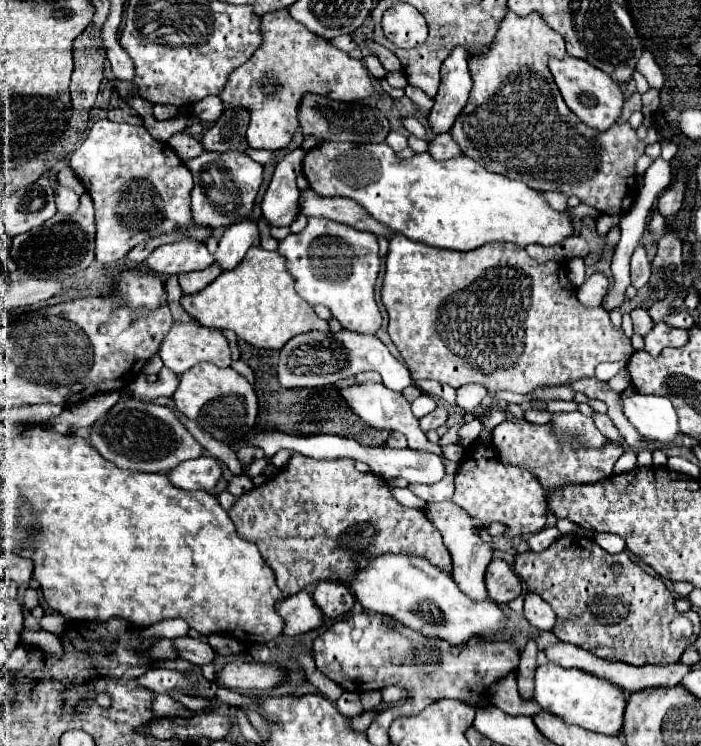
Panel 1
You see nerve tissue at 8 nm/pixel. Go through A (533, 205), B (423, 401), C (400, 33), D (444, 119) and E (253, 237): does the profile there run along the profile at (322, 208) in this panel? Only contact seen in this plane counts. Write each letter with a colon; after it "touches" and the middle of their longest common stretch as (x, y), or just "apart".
A: touches (358, 204)
B: apart
C: apart
D: apart
E: apart

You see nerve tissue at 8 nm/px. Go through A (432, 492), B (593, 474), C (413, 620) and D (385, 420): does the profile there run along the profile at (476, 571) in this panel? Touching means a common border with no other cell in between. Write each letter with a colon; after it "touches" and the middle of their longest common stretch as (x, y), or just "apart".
A: touches (438, 501)
B: apart
C: touches (464, 592)
D: apart

